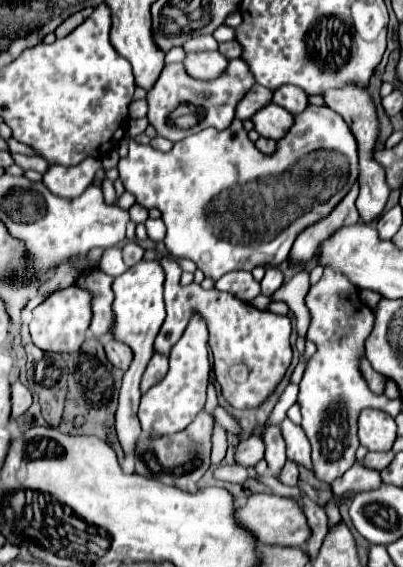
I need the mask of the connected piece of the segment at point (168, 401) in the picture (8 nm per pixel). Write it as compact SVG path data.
M198 315L192 317L182 339L172 347L168 357L170 357L170 369L166 377L158 385L150 387L140 401L138 419L142 423L142 431L148 437L160 437L160 435L184 431L184 427L188 427L188 423L192 423L192 419L204 409L208 373L210 373L208 329Z

